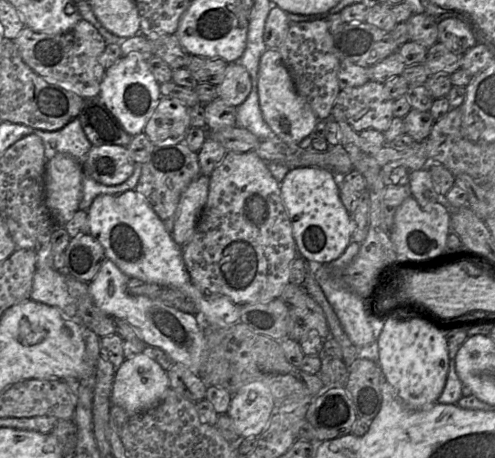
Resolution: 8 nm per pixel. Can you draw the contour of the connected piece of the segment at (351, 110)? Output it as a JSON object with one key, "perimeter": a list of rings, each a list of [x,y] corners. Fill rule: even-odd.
{"perimeter":[[[368,81],[358,87],[340,90],[331,119],[347,122],[357,133],[366,129],[384,132],[394,118],[394,101],[383,83]]]}

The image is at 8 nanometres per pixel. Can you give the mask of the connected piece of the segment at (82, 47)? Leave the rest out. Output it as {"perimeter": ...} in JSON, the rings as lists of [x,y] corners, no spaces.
{"perimeter":[[[81,19],[73,29],[57,35],[38,33],[25,26],[13,42],[22,60],[48,83],[71,90],[83,99],[99,96],[106,72],[102,54],[107,43],[86,20]]]}

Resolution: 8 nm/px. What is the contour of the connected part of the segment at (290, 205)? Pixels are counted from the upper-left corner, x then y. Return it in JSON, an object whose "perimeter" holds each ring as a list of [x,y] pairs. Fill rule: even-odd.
{"perimeter":[[[302,166],[290,168],[280,183],[282,200],[292,223],[297,255],[302,256],[308,262],[316,261],[319,264],[330,263],[342,255],[352,240],[353,222],[340,199],[339,176],[343,175],[335,175],[331,170],[326,168]]]}

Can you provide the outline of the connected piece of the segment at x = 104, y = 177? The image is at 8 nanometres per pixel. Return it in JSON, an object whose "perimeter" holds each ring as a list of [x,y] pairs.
{"perimeter":[[[92,146],[82,169],[85,176],[107,185],[115,186],[125,182],[133,173],[135,162],[125,146]]]}

